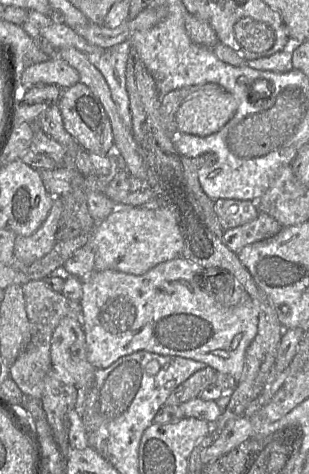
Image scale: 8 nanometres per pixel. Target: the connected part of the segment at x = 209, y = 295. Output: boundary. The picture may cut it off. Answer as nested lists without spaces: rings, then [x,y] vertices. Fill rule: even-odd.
[[[180,256],[159,263],[143,274],[128,274],[117,270],[104,270],[93,271],[87,277],[78,278],[82,279],[83,294],[79,302],[82,307],[82,328],[86,339],[87,360],[96,369],[107,368],[125,355],[137,351],[147,351],[160,355],[180,356],[202,362],[206,366],[213,368],[216,372],[232,376],[237,382],[242,378],[246,363],[246,350],[257,334],[258,314],[252,298],[241,284],[237,281],[224,280],[224,277],[220,273],[220,268],[219,272],[210,270],[210,268],[203,268],[201,265]],[[211,276],[218,277],[219,287],[209,285],[208,278]]]

